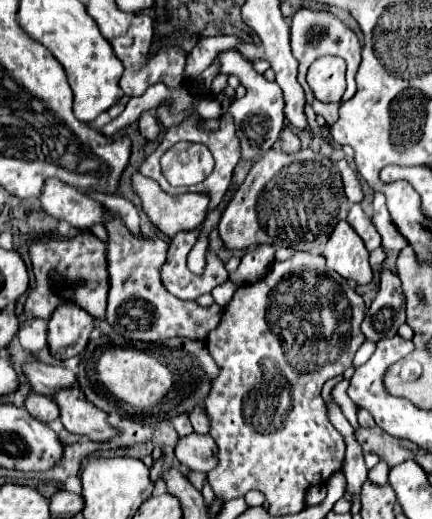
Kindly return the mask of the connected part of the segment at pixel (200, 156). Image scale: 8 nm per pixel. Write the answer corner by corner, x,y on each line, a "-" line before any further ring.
179,142
162,156
162,173
170,185
194,185
204,181
214,167
212,153
198,143

